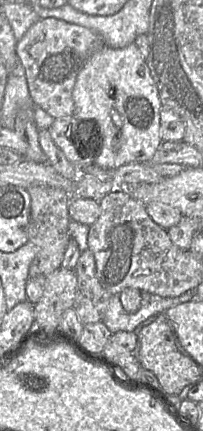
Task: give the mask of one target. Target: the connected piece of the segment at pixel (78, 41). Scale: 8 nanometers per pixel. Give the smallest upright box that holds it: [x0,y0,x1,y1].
[16,17,105,119]

